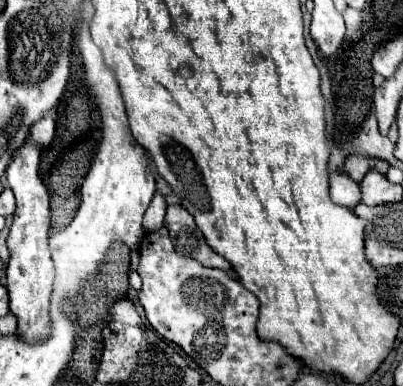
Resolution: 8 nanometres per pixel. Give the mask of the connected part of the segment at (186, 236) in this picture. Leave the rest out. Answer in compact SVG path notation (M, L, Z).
M169 205L167 215L165 215L165 225L169 229L169 235L173 239L175 249L199 261L205 267L217 267L223 271L231 271L231 263L217 255L205 241L203 233L197 229L195 219L181 207L181 205Z

